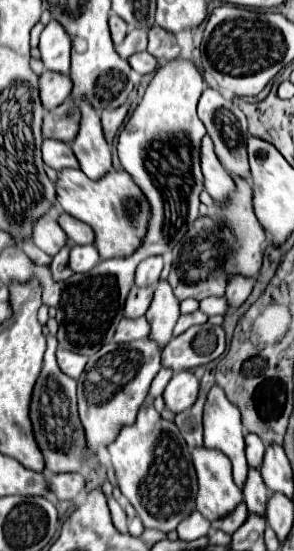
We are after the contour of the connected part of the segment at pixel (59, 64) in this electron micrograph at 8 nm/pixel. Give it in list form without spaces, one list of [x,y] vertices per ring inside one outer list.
[[[51,21],[39,39],[39,51],[41,51],[41,61],[45,69],[67,75],[69,73],[69,51],[71,51],[71,41],[65,33],[65,29],[57,23]]]

